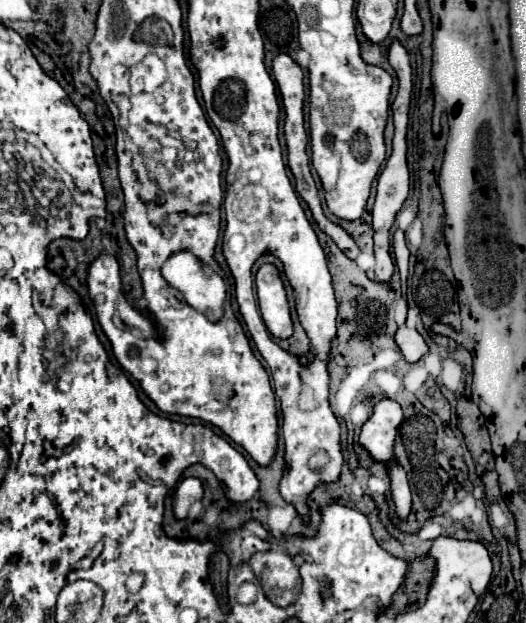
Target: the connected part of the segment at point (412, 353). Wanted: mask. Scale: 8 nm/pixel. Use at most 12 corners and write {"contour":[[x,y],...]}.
{"contour":[[400,326],[394,336],[406,362],[418,362],[428,346],[416,328]]}

